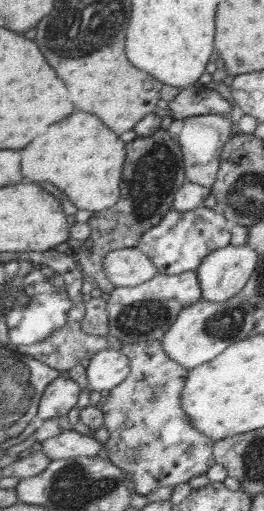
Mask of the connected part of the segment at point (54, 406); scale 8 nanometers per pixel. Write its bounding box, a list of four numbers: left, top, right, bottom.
[37,376,81,420]

